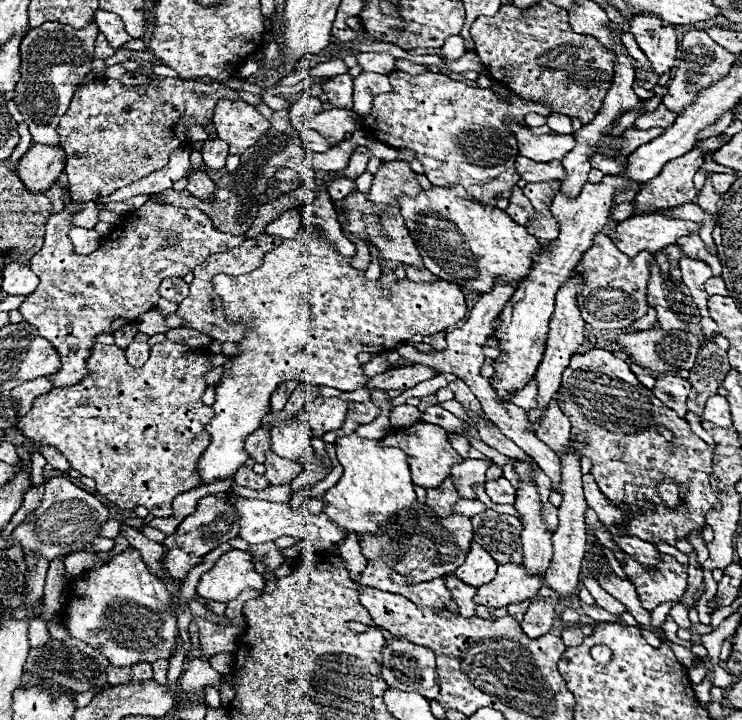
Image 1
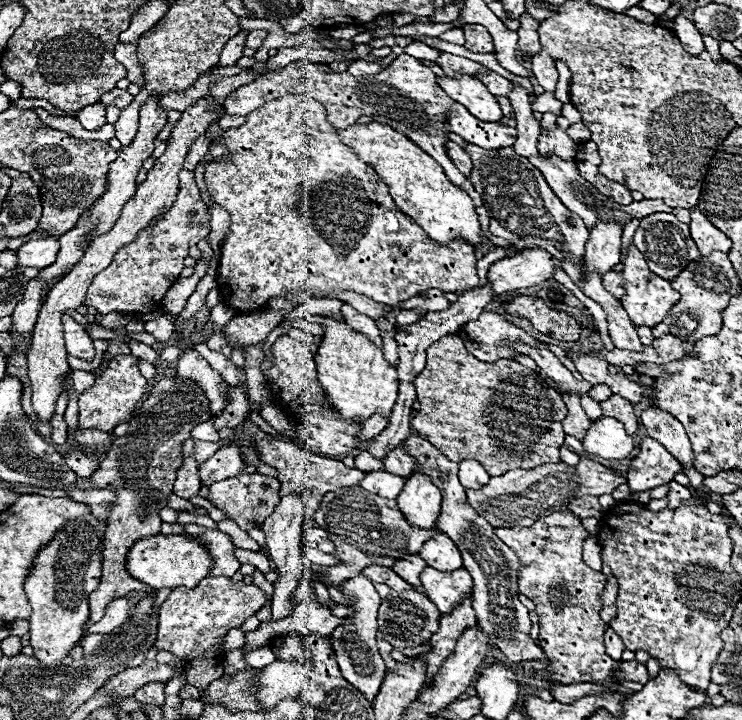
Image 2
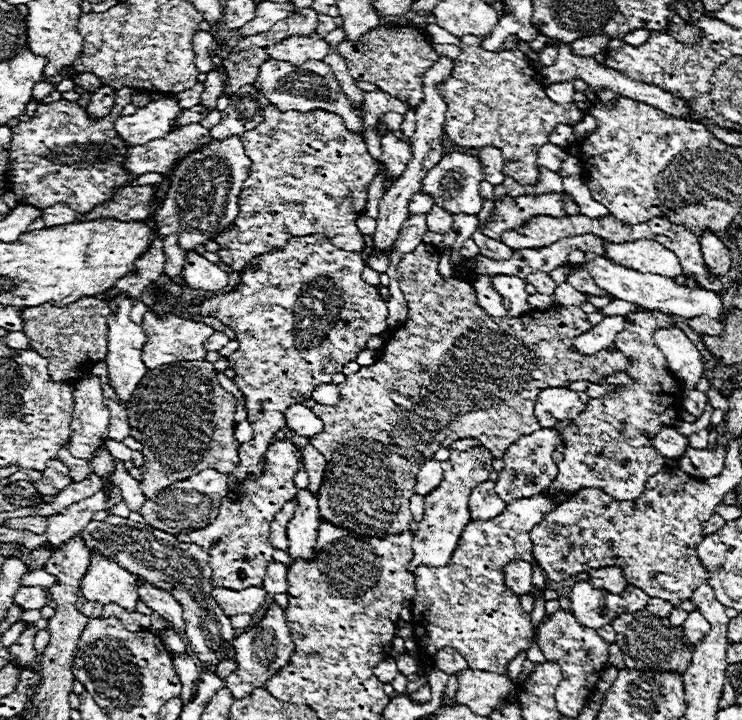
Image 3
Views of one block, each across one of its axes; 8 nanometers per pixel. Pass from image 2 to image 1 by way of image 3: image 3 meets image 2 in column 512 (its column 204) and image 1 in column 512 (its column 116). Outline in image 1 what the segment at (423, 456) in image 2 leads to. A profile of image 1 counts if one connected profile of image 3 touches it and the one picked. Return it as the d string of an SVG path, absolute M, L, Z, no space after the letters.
M486 510L472 516L474 542L478 542L498 564L522 562L522 542L520 542L520 520L508 514L498 514Z

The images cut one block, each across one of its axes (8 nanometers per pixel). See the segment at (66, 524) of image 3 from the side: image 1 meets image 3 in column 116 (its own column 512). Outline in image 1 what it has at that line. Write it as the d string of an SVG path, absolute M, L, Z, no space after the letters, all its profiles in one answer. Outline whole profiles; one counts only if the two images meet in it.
M496 478L496 480L488 480L486 484L484 484L484 488L486 488L486 494L490 496L490 500L492 502L496 502L496 504L514 504L514 488L512 488L512 484L506 480L506 478Z

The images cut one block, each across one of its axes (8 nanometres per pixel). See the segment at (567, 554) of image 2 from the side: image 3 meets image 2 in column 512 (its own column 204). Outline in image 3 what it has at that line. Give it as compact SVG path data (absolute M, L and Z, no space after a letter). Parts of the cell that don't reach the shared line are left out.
M276 440L266 452L266 464L260 478L246 478L236 488L236 498L226 494L220 504L220 514L202 530L178 532L180 542L198 544L210 554L212 586L228 590L244 590L250 586L262 588L266 568L272 562L274 546L270 544L270 524L280 508L296 496L294 476L300 470L300 452L290 440Z

